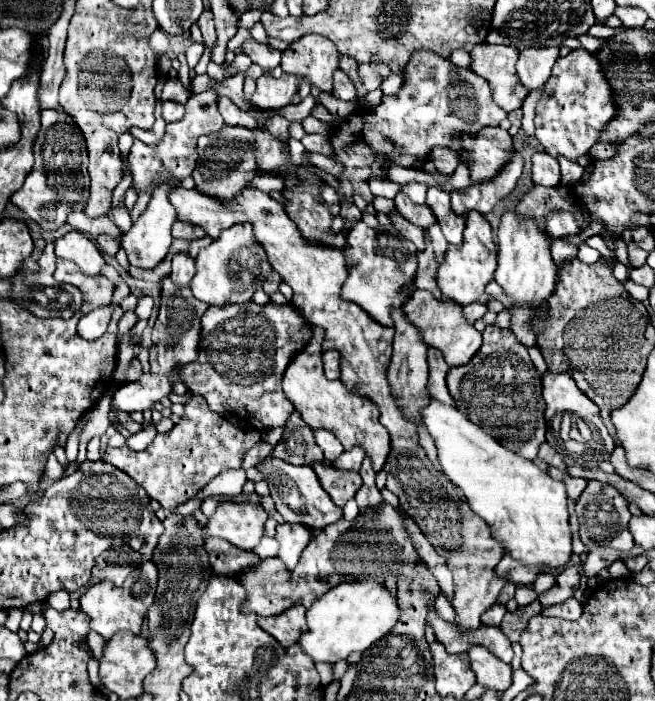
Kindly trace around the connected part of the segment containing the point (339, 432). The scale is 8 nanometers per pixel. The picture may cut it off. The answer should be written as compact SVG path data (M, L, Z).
M313 328L313 340L309 342L309 346L303 352L299 352L291 360L291 364L283 376L283 392L295 404L295 408L301 412L301 418L305 420L305 424L309 428L313 428L313 430L325 428L325 430L333 432L341 440L345 450L349 450L353 446L365 448L367 456L371 458L373 470L381 472L381 468L385 466L385 456L389 456L391 440L389 440L389 432L379 422L379 410L369 398L349 392L341 380L325 378L323 360L321 360L321 344L323 344L323 332L321 332L321 328Z

